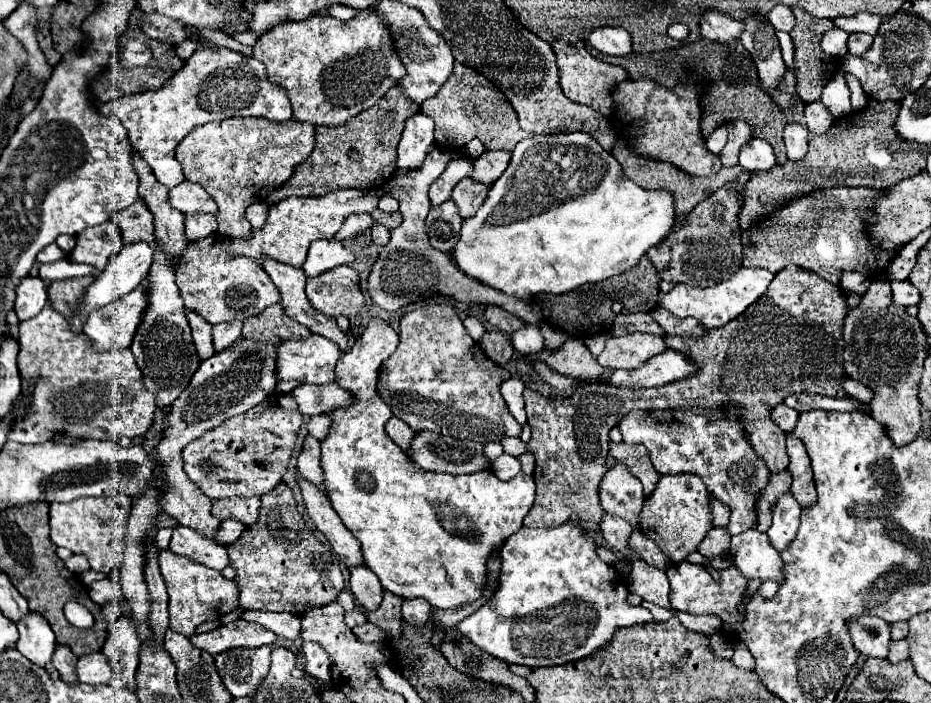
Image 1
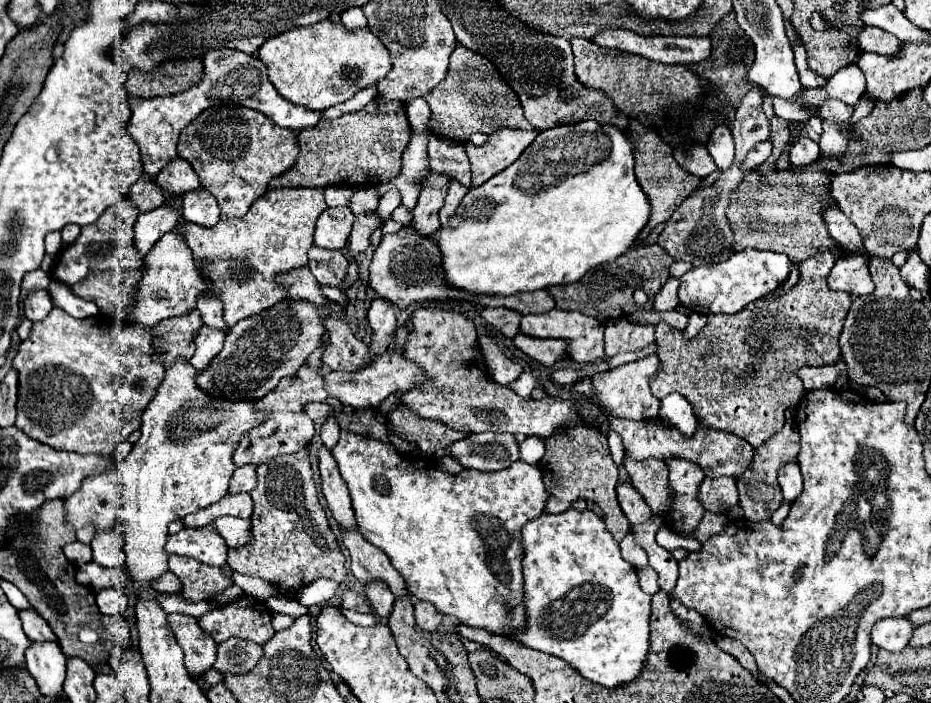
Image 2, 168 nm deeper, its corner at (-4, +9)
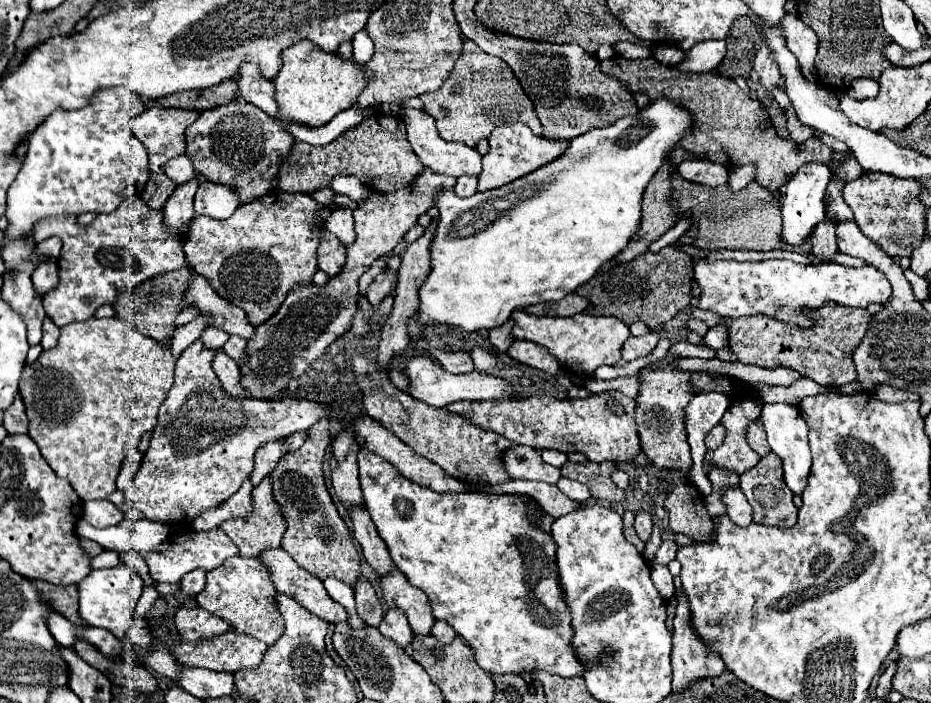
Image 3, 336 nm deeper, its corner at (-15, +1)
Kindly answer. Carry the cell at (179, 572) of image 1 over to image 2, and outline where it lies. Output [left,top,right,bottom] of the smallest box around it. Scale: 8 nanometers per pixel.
[170,554,234,602]

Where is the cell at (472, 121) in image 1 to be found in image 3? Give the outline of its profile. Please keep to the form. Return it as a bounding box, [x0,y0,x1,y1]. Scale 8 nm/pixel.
[419,40,543,146]

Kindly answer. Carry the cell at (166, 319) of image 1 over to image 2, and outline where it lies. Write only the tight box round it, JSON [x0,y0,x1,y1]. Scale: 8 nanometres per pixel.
[152,310,202,368]

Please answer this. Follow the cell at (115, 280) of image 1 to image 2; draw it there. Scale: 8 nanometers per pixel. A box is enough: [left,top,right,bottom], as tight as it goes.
[134,206,176,258]

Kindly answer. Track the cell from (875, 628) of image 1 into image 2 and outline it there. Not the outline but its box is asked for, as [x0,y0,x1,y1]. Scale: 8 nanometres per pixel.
[871,618,914,652]

